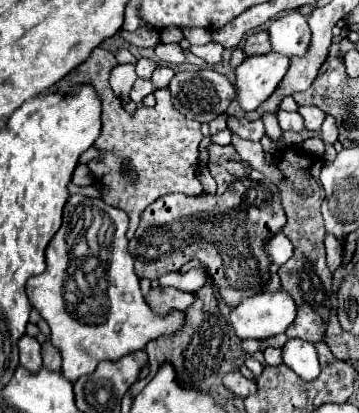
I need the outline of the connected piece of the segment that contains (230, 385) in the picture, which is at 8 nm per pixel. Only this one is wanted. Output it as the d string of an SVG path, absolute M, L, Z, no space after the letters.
M229 373L225 377L225 385L227 389L231 389L235 395L241 395L241 397L253 395L257 391L257 383L251 379L245 379L241 373Z

